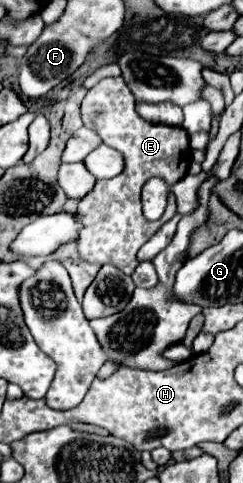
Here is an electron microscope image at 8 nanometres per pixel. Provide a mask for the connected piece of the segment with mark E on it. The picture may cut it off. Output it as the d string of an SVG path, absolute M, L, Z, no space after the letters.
M123 77L101 79L93 89L89 89L81 103L81 119L85 127L97 131L105 145L121 151L125 169L113 179L97 181L93 191L79 201L79 211L75 215L77 223L81 223L77 235L77 251L87 263L111 263L125 275L131 275L139 263L137 251L141 249L141 245L147 243L147 239L177 211L175 195L169 193L163 217L159 221L147 221L141 211L141 189L151 177L181 179L183 175L187 175L191 163L189 135L183 127L157 125L139 117L139 113L135 111L133 93L129 91Z

